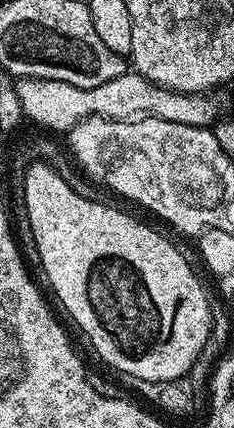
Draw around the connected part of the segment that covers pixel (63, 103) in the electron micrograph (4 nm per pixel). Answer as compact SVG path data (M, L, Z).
M126 72L99 84L99 88L75 88L63 80L43 80L42 78L22 78L16 83L19 104L26 119L37 126L46 126L46 131L72 130L84 118L115 118L132 120L138 116L162 118L168 122L178 122L188 126L212 127L218 121L217 102L212 93L179 94L175 90L165 90L136 72Z

